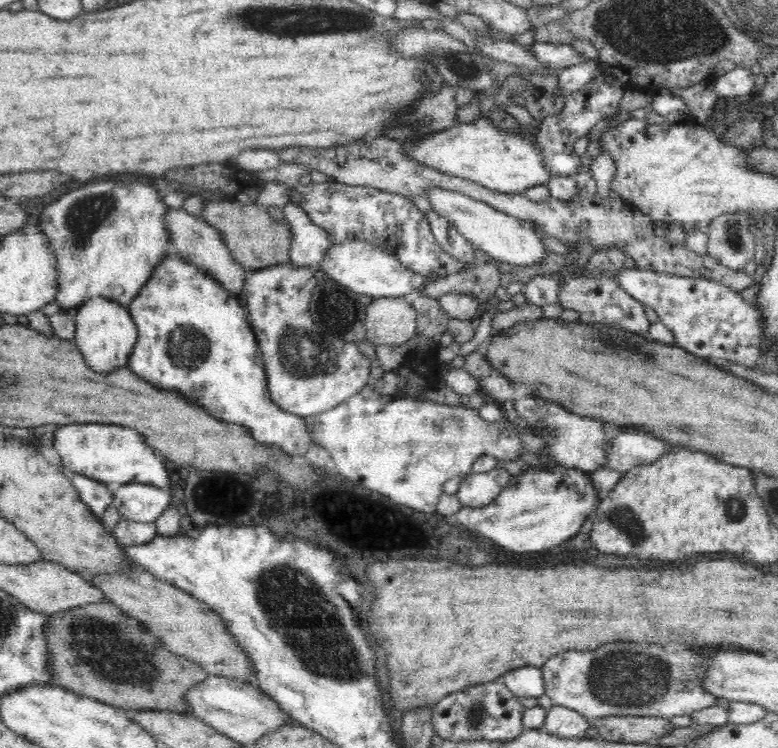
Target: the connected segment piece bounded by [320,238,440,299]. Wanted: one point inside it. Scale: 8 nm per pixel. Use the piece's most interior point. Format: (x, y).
(362, 267)

